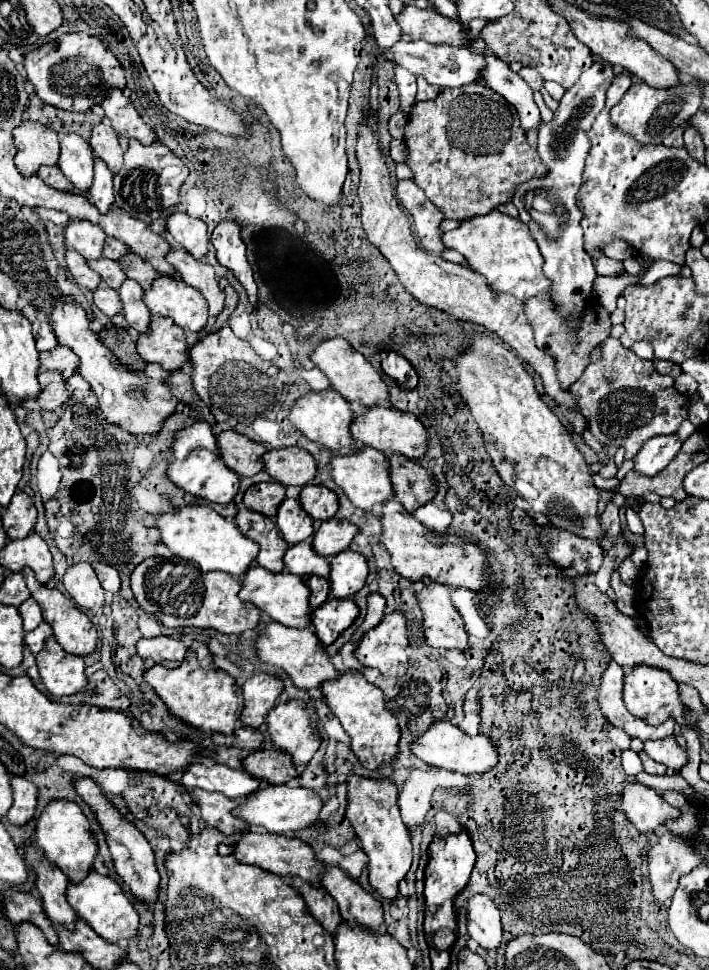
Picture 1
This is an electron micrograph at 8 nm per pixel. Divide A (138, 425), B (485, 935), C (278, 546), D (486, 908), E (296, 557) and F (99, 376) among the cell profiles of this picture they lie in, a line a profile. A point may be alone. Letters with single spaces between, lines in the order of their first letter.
A F
B D
C
E

